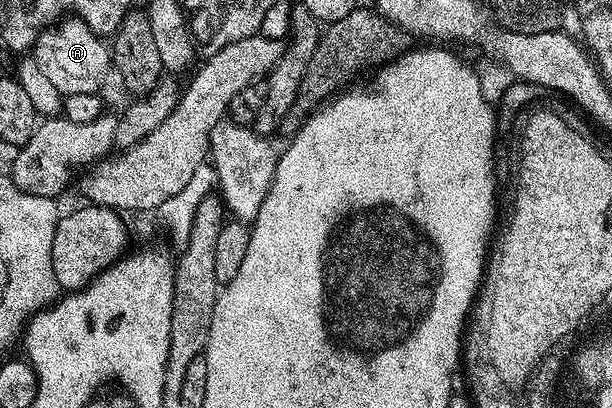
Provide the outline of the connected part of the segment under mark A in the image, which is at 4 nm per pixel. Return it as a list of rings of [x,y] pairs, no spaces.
[[[76,17],[62,18],[42,30],[31,48],[31,58],[62,96],[96,92],[105,74],[111,71],[110,44],[102,36],[96,35],[84,20]]]

